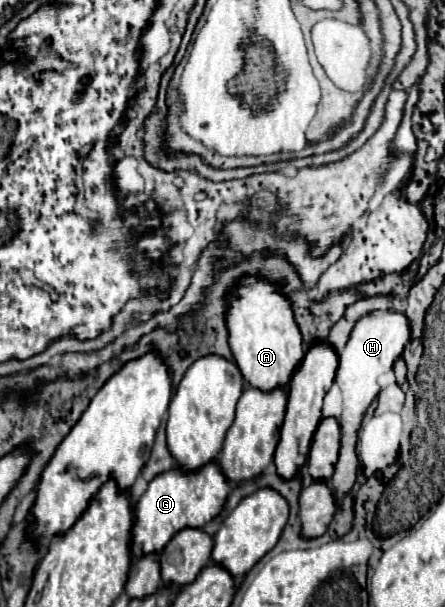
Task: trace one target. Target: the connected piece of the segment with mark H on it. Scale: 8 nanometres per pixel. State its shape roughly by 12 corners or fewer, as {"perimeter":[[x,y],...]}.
{"perimeter":[[372,312],[340,352],[342,448],[328,482],[340,506],[352,490],[354,444],[380,376],[402,356],[404,314]]}

